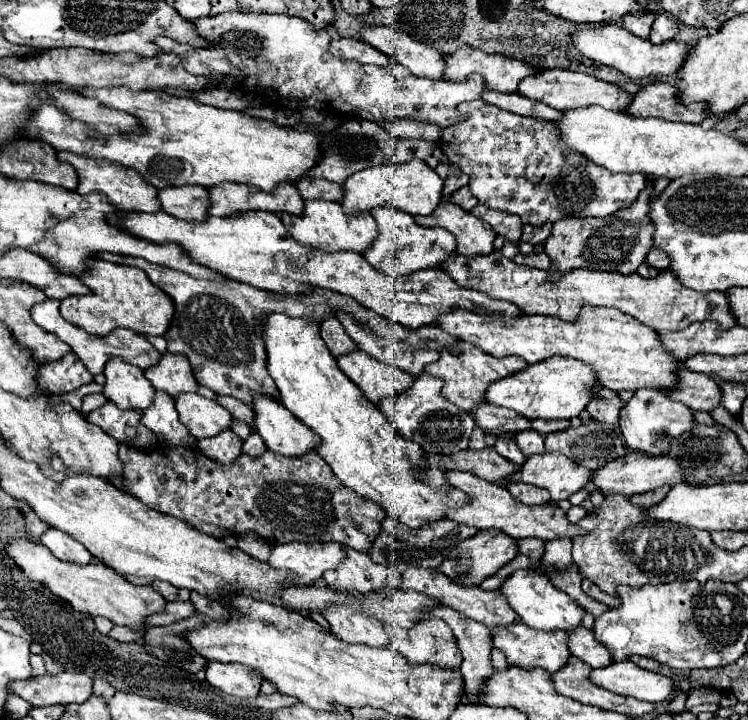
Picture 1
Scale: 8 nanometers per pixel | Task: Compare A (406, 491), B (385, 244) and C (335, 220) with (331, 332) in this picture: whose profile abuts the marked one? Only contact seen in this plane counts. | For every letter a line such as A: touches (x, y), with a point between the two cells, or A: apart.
A: touches (325, 343)
B: apart
C: apart

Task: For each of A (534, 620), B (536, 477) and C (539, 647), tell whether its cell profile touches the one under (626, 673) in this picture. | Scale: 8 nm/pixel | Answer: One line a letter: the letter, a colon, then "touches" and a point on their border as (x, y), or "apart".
A: apart
B: apart
C: apart

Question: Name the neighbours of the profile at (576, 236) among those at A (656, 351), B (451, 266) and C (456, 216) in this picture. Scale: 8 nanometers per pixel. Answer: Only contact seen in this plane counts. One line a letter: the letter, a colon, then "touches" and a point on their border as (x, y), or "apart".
A: apart
B: touches (590, 269)
C: apart

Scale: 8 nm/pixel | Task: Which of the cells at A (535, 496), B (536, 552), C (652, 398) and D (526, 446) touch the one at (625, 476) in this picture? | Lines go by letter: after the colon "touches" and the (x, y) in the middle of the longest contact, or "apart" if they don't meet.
A: apart
B: apart
C: touches (644, 453)
D: apart

